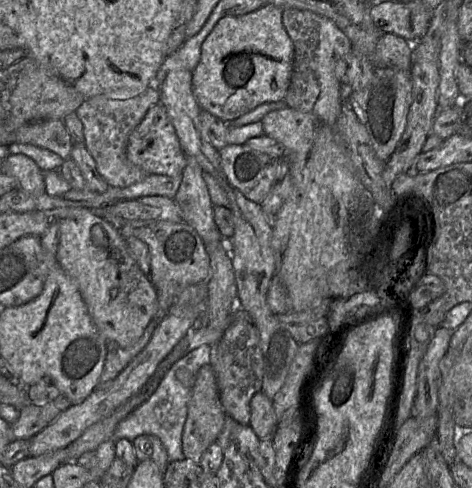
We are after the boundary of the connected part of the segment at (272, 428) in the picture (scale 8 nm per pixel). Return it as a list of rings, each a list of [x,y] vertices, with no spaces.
[[[257,392],[250,402],[251,417],[249,426],[260,440],[270,439],[277,429],[278,422],[275,414],[273,400],[264,393]]]

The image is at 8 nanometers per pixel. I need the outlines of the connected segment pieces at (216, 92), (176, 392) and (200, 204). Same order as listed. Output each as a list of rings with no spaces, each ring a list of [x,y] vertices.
[[[265,4],[258,10],[220,19],[202,43],[201,58],[192,72],[195,98],[200,107],[226,123],[265,103],[285,100],[294,60],[294,45],[282,21],[283,9]]]
[[[202,345],[172,365],[153,394],[133,410],[116,427],[112,439],[131,442],[140,435],[154,435],[163,443],[168,461],[185,459],[182,451],[182,432],[188,413],[188,403],[199,369],[210,364],[210,345]]]
[[[187,158],[182,182],[174,199],[182,220],[197,231],[204,243],[216,243],[223,238],[214,220],[214,205],[203,178],[203,170],[192,158]]]

